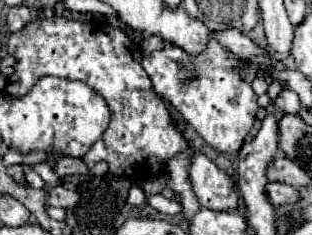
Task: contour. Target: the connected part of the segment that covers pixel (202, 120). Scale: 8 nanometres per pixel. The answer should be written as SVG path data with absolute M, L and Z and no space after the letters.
M210 42L206 52L198 56L190 56L182 48L166 44L162 50L144 52L142 68L152 78L154 92L168 100L212 148L218 152L240 150L256 120L258 96L250 84L242 82L238 74L238 62L234 62L234 58L230 58L230 54L226 54L218 42Z

